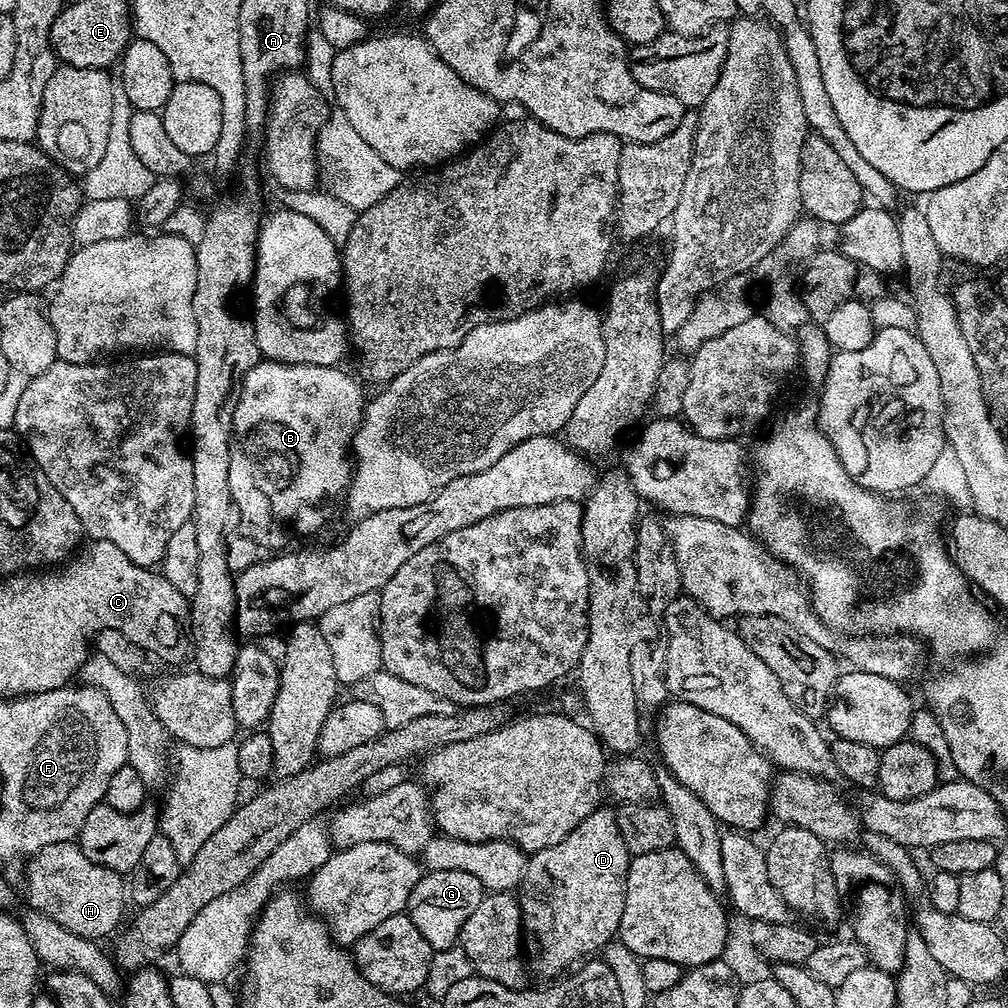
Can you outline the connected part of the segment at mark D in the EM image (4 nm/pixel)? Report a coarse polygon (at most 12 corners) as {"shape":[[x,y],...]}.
{"shape":[[616,812],[528,856],[530,964],[559,977],[614,939],[629,859]]}

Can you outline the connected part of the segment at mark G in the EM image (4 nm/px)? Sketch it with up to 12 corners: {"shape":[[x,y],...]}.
{"shape":[[466,870],[425,871],[406,914],[434,950],[459,941],[486,889]]}

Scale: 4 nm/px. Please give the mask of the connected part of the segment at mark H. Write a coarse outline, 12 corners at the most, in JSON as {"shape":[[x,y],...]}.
{"shape":[[79,843],[27,864],[37,913],[95,942],[121,927],[125,881]]}

